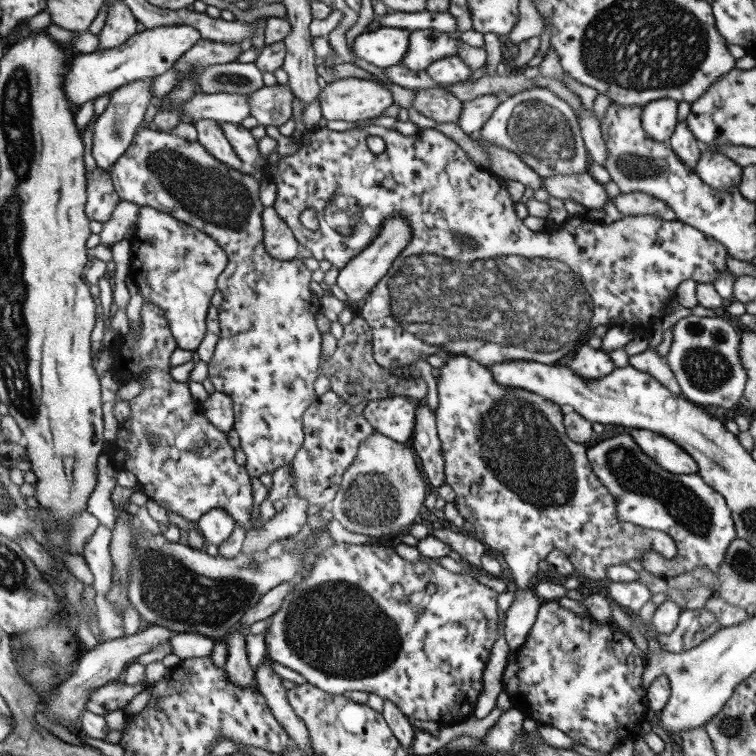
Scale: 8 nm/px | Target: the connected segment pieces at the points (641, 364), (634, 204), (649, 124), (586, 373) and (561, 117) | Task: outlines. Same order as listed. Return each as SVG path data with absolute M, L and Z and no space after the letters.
M650 348L641 354L628 356L628 362L636 370L650 374L672 394L681 395L681 388L678 385L676 377L672 373L672 370L670 370L666 357L658 355L658 348Z
M620 193L613 203L624 216L656 215L665 221L673 221L676 213L664 201L646 193Z
M663 98L643 107L641 125L650 138L658 142L669 142L679 122L678 104L677 100Z
M585 342L581 348L578 348L569 368L582 380L594 382L608 376L615 369L615 365L608 353L602 349L591 348Z
M531 87L504 98L477 134L518 155L542 178L586 173L591 162L577 116L565 100L545 87Z

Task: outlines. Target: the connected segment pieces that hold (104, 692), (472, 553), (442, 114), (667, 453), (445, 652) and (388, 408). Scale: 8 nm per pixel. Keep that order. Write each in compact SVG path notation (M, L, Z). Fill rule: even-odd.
M121 679L106 683L89 696L87 710L97 715L110 714L114 710L124 711L132 698L144 689L145 685L126 684Z
M430 527L430 533L433 534L446 544L451 546L451 550L458 552L461 558L472 566L481 568L481 558L487 552L487 546L484 546L482 541L479 541L474 535L464 535L450 531L450 529L438 529L434 531Z
M435 86L430 90L415 90L416 97L412 106L426 118L438 123L458 122L463 102L444 88Z
M631 429L630 436L649 457L674 474L696 474L698 465L678 444L663 434L649 430Z
M334 543L326 550L318 553L313 562L311 571L304 582L300 582L290 594L284 597L280 608L276 610L268 620L268 630L264 634L264 642L267 648L267 656L276 662L302 674L307 682L330 694L348 694L352 690L362 690L372 694L378 694L382 698L400 707L403 713L416 720L432 720L441 726L456 724L472 716L475 712L478 697L483 689L483 672L489 661L492 647L497 640L497 630L502 627L503 615L498 606L498 592L478 584L471 574L452 572L446 570L435 560L412 561L406 560L396 554L394 547L385 547L380 544L348 544ZM426 586L434 586L434 594L428 598L428 604L422 613L415 613L410 606L410 595L426 590Z
M404 396L368 401L363 415L376 433L406 443L412 439L418 402Z

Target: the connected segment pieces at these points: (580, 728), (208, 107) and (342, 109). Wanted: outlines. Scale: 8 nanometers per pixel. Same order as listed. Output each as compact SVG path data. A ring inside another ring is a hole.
M553 600L543 601L539 608L537 619L533 626L530 628L526 640L520 648L515 651L511 651L507 658L507 666L503 672L503 688L508 692L510 696L511 706L518 709L525 718L537 721L539 724L546 724L561 730L564 734L567 734L572 742L582 744L586 748L597 750L608 754L614 745L627 741L630 739L635 742L640 734L637 734L637 728L641 722L646 721L646 713L649 708L647 688L643 686L643 674L647 668L648 658L644 656L642 650L636 647L636 644L632 641L632 637L624 631L620 631L617 625L608 625L607 623L598 623L596 619L590 613L588 615L580 615L580 611L569 611L561 607L558 602Z
M194 93L182 104L182 116L187 116L195 124L199 120L210 119L220 123L241 124L250 115L247 94Z
M348 77L344 79L332 79L320 92L320 107L322 117L329 120L346 120L356 122L359 120L380 117L391 105L395 104L395 98L386 85L376 79L360 79Z

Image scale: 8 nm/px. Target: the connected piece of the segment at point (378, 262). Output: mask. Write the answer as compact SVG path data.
M394 215L384 220L376 238L362 252L352 258L346 266L339 269L337 285L348 295L345 302L346 306L349 302L354 304L354 302L364 300L370 294L374 285L377 285L381 280L386 280L392 263L399 258L403 248L408 246L412 235L413 230L406 217Z

